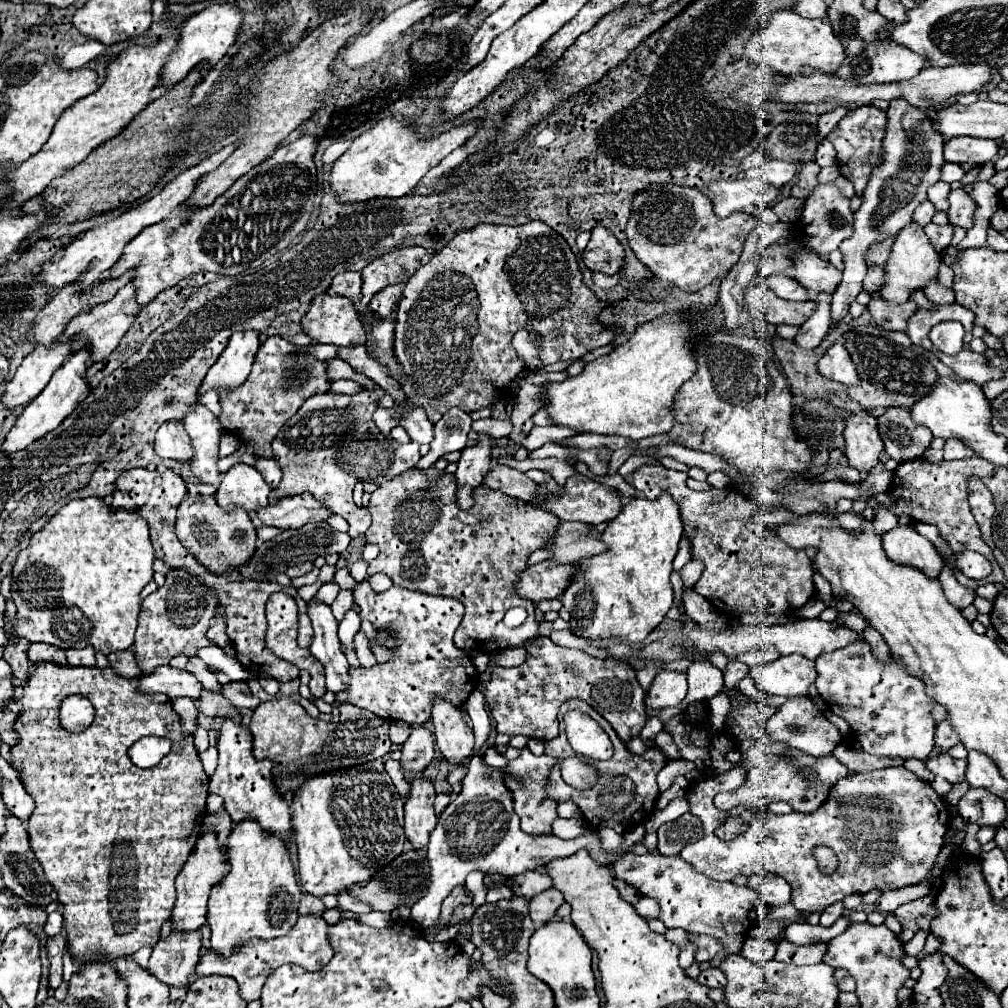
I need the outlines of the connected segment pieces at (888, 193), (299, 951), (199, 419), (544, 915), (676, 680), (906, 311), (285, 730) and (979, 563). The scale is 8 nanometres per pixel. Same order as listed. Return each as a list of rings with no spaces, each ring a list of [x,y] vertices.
[[[893,99],[887,109],[887,117],[889,123],[887,135],[883,139],[885,147],[883,163],[871,173],[871,179],[863,191],[863,205],[855,211],[853,235],[839,245],[845,269],[843,281],[831,295],[833,323],[841,321],[847,315],[849,303],[855,301],[855,297],[861,291],[861,283],[867,273],[865,253],[883,239],[897,235],[899,229],[911,223],[915,207],[927,199],[927,189],[939,181],[939,169],[945,163],[943,159],[945,139],[931,127],[931,123],[915,123],[927,119],[927,115],[921,109],[911,107],[911,103],[907,103],[905,99]]]
[[[301,915],[295,927],[283,935],[281,939],[251,939],[243,943],[243,947],[235,947],[235,951],[229,957],[219,955],[217,951],[211,951],[211,947],[203,947],[203,955],[199,965],[195,967],[195,977],[203,975],[229,975],[239,983],[239,993],[245,1001],[253,1001],[261,997],[261,989],[265,979],[271,975],[273,969],[277,969],[283,963],[295,963],[301,965],[307,971],[319,971],[323,965],[329,963],[333,957],[333,947],[327,939],[327,921],[317,915]]]
[[[195,403],[185,411],[185,419],[181,421],[191,437],[191,447],[195,447],[195,459],[183,465],[191,469],[201,483],[215,483],[219,475],[219,439],[223,431],[219,419],[203,403]]]
[[[547,889],[547,891],[539,893],[539,895],[535,895],[529,901],[529,915],[531,915],[533,923],[537,927],[541,927],[549,919],[553,919],[553,915],[559,909],[561,903],[563,903],[563,895],[559,895],[557,889]]]
[[[663,669],[655,675],[645,703],[651,709],[677,707],[681,705],[685,695],[687,695],[687,671]]]
[[[873,297],[867,305],[867,311],[875,319],[875,323],[887,331],[905,331],[907,317],[917,309],[913,301],[893,305],[889,301],[883,301],[881,297]]]
[[[275,695],[273,699],[259,703],[259,707],[253,711],[253,755],[257,759],[273,761],[273,779],[285,797],[287,791],[293,793],[307,775],[363,765],[367,761],[381,759],[391,751],[387,719],[379,719],[371,711],[363,711],[351,703],[341,703],[339,709],[339,721],[325,723],[321,719],[313,719],[287,695]]]
[[[973,551],[953,555],[947,565],[951,569],[959,569],[961,573],[965,573],[971,579],[983,579],[991,573],[991,563],[981,553],[973,553]]]

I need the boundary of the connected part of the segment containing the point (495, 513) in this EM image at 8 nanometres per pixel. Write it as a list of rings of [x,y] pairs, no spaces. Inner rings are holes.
[[[417,467],[407,469],[405,473],[401,473],[401,475],[395,477],[393,481],[389,481],[389,483],[385,483],[383,487],[375,489],[375,491],[371,493],[371,499],[369,499],[369,511],[371,511],[373,523],[371,523],[371,527],[369,527],[367,533],[365,533],[365,541],[379,547],[379,557],[369,563],[369,569],[367,569],[369,575],[373,575],[373,573],[385,573],[385,575],[387,575],[395,585],[399,585],[399,587],[405,587],[405,589],[411,589],[411,591],[421,591],[421,593],[427,593],[427,595],[441,595],[441,597],[459,599],[459,601],[465,605],[465,619],[461,621],[459,629],[455,631],[455,645],[459,645],[459,647],[463,647],[465,641],[477,641],[477,643],[481,643],[481,641],[511,641],[511,639],[527,641],[527,639],[533,639],[533,637],[537,635],[535,605],[533,605],[531,601],[525,601],[525,599],[515,597],[515,595],[513,595],[513,583],[515,583],[515,579],[519,577],[519,573],[527,567],[527,557],[529,557],[535,549],[541,549],[541,547],[545,545],[545,537],[555,531],[555,527],[559,525],[559,519],[557,519],[555,515],[549,515],[549,511],[537,509],[537,507],[533,507],[531,503],[523,503],[521,499],[503,495],[501,491],[493,491],[493,489],[489,489],[489,487],[477,487],[477,489],[473,489],[473,495],[471,495],[471,497],[473,497],[473,507],[467,509],[467,511],[463,511],[463,509],[457,505],[457,495],[455,495],[455,493],[457,493],[457,479],[455,479],[453,473],[443,473],[437,481],[429,481],[429,479],[427,479],[427,471],[417,469]],[[405,551],[411,551],[411,559],[403,557],[403,555],[407,555]],[[495,601],[501,601],[501,609],[495,609]],[[515,605],[527,609],[527,621],[525,621],[521,627],[517,627],[517,629],[509,629],[509,627],[503,625],[503,615],[505,615],[507,609],[511,609],[511,607],[515,607]]]

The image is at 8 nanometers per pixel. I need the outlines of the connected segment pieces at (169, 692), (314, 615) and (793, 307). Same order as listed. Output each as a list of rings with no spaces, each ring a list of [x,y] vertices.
[[[159,665],[153,673],[141,675],[139,679],[139,693],[153,695],[163,693],[169,699],[175,697],[191,697],[197,699],[201,691],[201,683],[185,669],[175,669],[171,665]]]
[[[315,599],[307,601],[307,613],[311,617],[315,637],[309,651],[323,663],[327,691],[343,691],[347,687],[347,669],[349,663],[341,651],[341,641],[337,637],[337,619],[331,613],[331,607],[317,603]]]
[[[763,285],[747,287],[743,291],[743,299],[745,299],[745,309],[753,317],[773,325],[779,325],[779,323],[801,325],[815,309],[813,301],[803,301],[803,303],[785,301],[785,299],[779,299],[773,291],[769,291],[769,287],[763,287]]]

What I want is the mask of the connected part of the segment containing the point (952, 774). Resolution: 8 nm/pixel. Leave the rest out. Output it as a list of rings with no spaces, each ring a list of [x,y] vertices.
[[[941,753],[937,757],[929,757],[925,761],[925,767],[933,775],[939,775],[939,777],[951,781],[951,783],[959,783],[961,781],[959,777],[965,775],[967,763],[965,763],[965,759],[953,759],[949,753]]]

